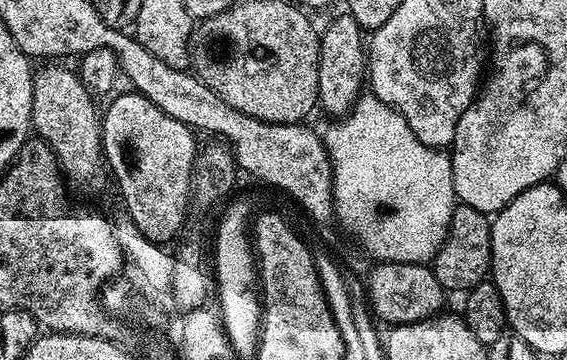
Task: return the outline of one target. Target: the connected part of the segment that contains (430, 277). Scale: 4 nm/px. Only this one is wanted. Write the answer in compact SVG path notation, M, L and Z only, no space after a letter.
M383 261L377 262L375 266L376 268L366 275L366 290L371 310L381 324L420 323L423 319L431 319L445 310L446 292L431 266L423 263Z

